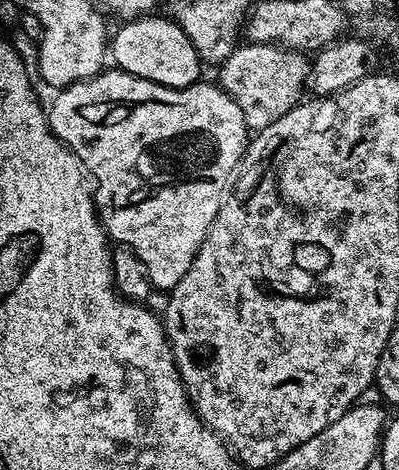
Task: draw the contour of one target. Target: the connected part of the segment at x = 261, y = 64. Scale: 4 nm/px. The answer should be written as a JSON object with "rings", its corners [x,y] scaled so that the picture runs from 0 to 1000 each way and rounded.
{"rings":[[[634,89],[594,96],[591,106],[564,132],[549,134],[554,191],[579,204],[586,221],[607,230],[624,279],[647,281],[677,272],[687,255],[707,255],[754,215],[752,198],[777,174],[777,123],[749,106],[714,106],[677,89]]]}

